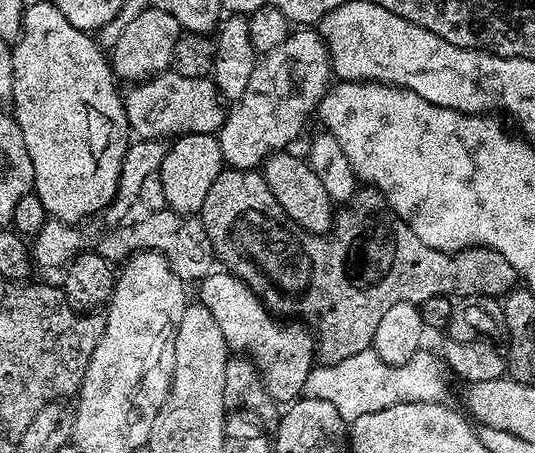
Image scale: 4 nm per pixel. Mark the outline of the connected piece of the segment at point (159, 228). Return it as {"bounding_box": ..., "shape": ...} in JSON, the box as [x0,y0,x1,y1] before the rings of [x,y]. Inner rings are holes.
{"bounding_box":[97,208,217,283],"shape":[[[169,208],[143,215],[140,221],[120,224],[112,228],[100,239],[97,252],[112,263],[123,263],[137,253],[150,251],[159,253],[169,263],[169,267],[185,283],[204,281],[216,268],[217,258],[209,243],[202,220],[195,215],[175,213]]]}

